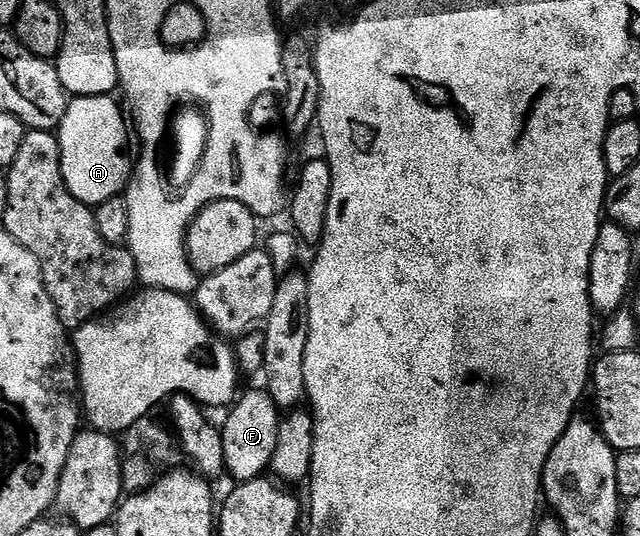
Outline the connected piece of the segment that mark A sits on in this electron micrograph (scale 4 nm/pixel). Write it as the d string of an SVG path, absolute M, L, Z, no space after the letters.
M112 96L73 97L59 126L63 179L67 183L71 195L75 195L75 199L79 199L90 207L95 207L112 197L122 196L133 171L134 162L131 160L131 149L129 153L131 129L127 124L127 117L122 106L120 104L117 106L113 100Z

